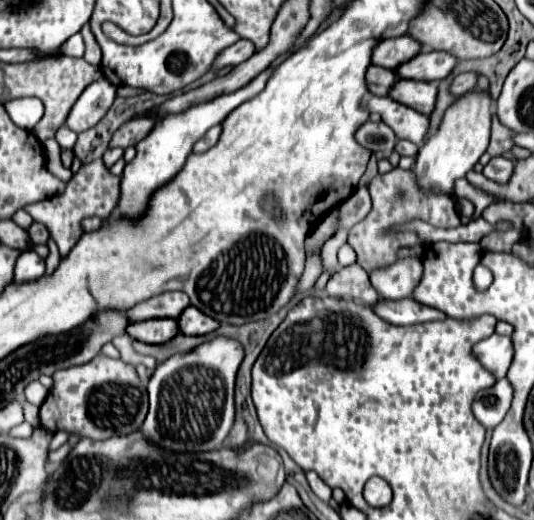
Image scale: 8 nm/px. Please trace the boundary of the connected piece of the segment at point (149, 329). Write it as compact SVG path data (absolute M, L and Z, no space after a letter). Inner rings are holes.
M149 319L139 323L129 323L127 333L143 343L167 343L179 333L179 329L177 321L173 319Z

